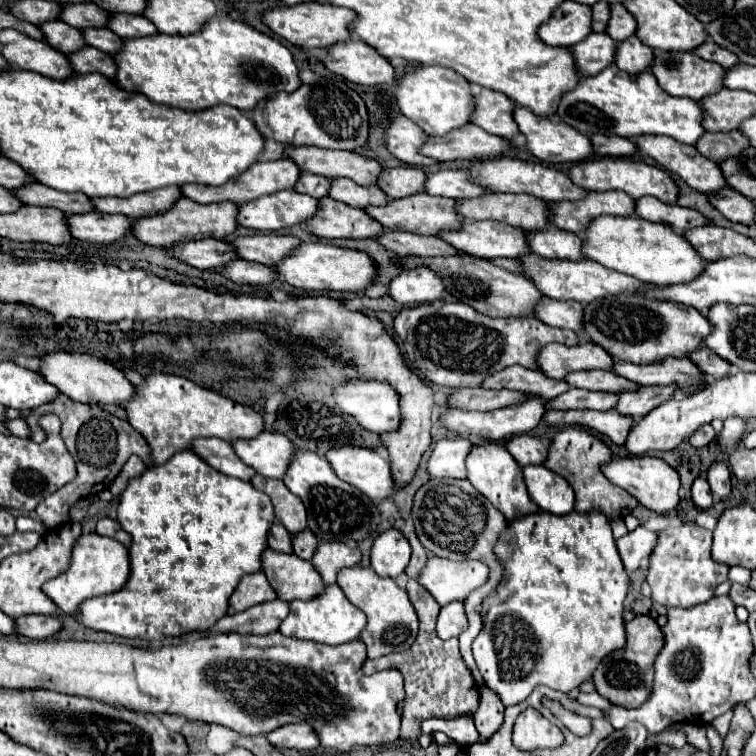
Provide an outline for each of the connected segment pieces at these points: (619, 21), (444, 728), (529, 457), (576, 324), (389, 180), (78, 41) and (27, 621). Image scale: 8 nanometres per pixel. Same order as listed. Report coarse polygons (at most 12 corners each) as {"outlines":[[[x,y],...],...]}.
{"outlines":[[[611,4],[607,30],[621,42],[637,34],[637,20],[623,4]],[[471,716],[431,718],[423,734],[445,732],[461,746],[479,740]],[[529,434],[513,436],[507,450],[521,466],[543,464],[547,448]],[[543,298],[537,318],[549,326],[583,332],[583,306]],[[389,168],[377,186],[393,200],[425,190],[425,172]],[[55,20],[41,24],[47,44],[73,54],[87,46],[81,30]],[[55,616],[17,618],[19,634],[47,640],[63,628]]]}

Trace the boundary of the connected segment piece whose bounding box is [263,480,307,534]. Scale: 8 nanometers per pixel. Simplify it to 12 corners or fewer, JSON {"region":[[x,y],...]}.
{"region":[[265,480],[277,520],[291,534],[307,528],[307,510],[281,480]]}

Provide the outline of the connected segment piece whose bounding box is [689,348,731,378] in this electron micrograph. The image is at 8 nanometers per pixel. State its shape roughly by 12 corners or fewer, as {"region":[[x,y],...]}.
{"region":[[709,348],[689,356],[705,374],[725,378],[731,364]]}

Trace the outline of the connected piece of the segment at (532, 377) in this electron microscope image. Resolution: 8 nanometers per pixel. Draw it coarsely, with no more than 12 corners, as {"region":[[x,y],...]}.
{"region":[[509,368],[483,380],[481,388],[521,390],[543,400],[567,392],[565,380],[539,370]]}

